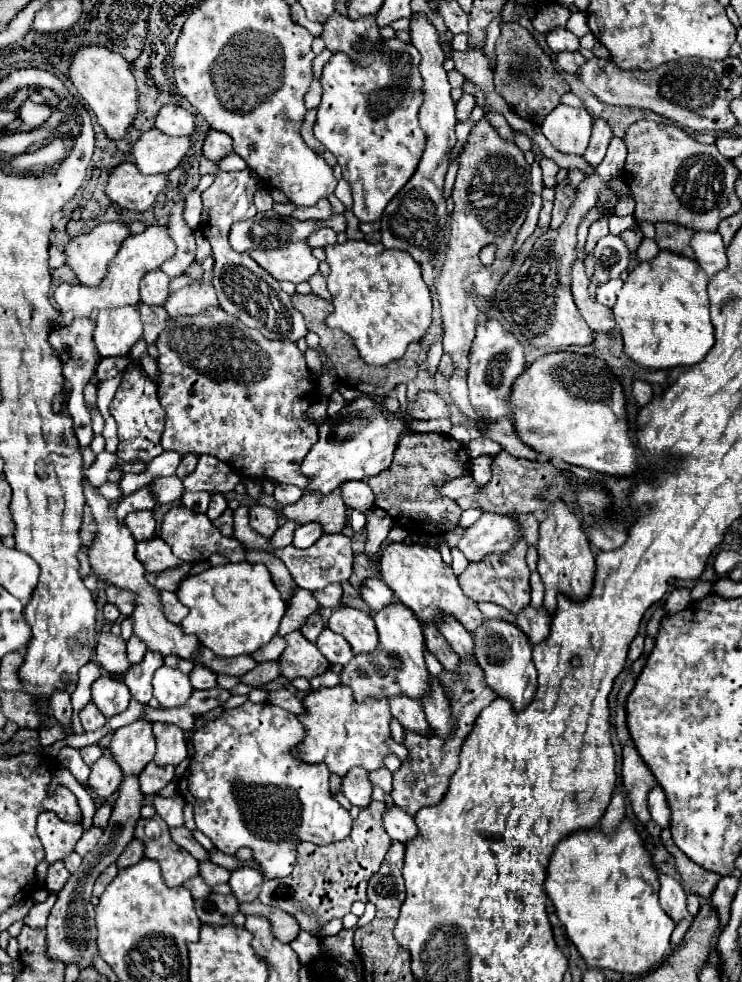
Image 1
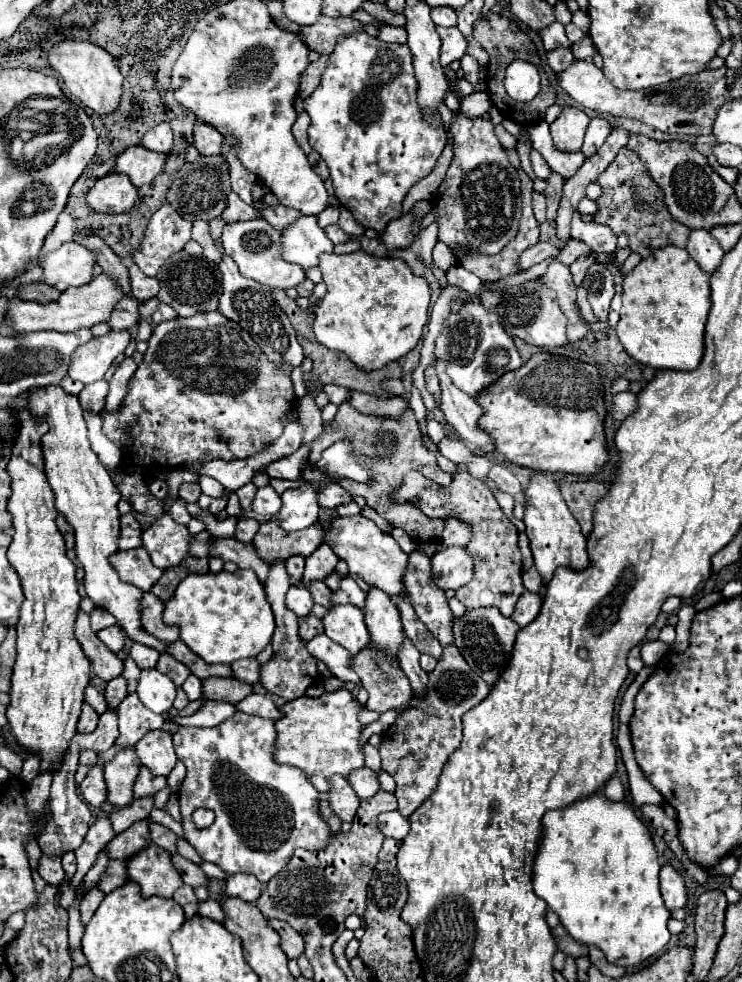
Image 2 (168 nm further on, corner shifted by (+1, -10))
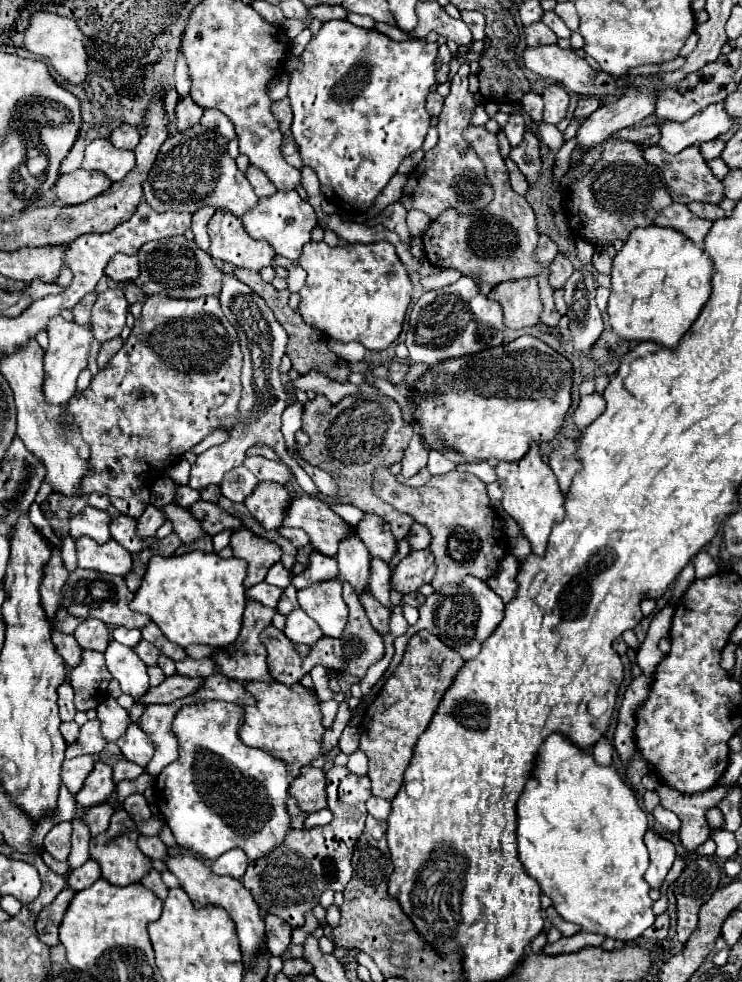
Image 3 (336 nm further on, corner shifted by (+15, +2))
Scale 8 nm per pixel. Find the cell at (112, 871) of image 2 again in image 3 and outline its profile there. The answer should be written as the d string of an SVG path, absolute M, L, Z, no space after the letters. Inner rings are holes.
M87 860L83 866L79 866L79 868L75 868L75 870L69 872L69 876L67 876L67 886L69 886L71 890L79 892L79 890L89 888L89 886L91 886L95 880L99 880L99 878L101 878L99 864L97 864L95 860Z

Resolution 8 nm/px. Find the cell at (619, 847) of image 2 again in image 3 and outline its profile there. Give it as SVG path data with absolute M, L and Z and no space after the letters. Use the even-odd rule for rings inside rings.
M563 734L545 738L531 772L517 800L517 844L525 870L539 882L541 890L553 900L555 910L565 920L621 942L639 938L655 922L655 914L651 910L651 888L643 880L649 864L649 854L643 844L647 814L639 806L633 788L619 776L613 764L597 766L589 750L577 748Z

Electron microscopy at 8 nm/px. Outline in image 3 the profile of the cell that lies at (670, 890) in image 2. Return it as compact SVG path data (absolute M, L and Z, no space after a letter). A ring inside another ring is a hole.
M653 830L645 832L645 846L651 856L649 868L645 872L645 880L651 888L661 888L661 884L675 860L675 846L673 846L673 842L669 842L667 838L659 836Z

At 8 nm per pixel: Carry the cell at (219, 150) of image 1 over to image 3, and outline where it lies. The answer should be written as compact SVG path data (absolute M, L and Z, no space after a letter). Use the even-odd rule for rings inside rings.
M179 96L177 106L175 106L175 118L177 118L177 128L185 130L197 124L203 116L203 108L193 102L191 96Z

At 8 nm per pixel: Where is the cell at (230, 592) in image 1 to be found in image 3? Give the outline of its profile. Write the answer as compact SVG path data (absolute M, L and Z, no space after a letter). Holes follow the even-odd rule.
M193 550L181 556L151 556L141 586L137 588L131 610L147 614L165 634L167 640L189 646L189 644L207 644L207 646L229 646L237 640L241 630L241 618L245 610L245 588L243 580L247 574L245 562L239 558L223 560L215 552L207 554Z

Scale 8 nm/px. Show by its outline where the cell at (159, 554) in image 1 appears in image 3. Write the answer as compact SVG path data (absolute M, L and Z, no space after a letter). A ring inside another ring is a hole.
M81 536L75 540L75 544L77 544L77 566L79 568L91 568L91 570L107 572L107 574L125 576L133 566L131 554L113 540L105 544L97 544L91 538Z

